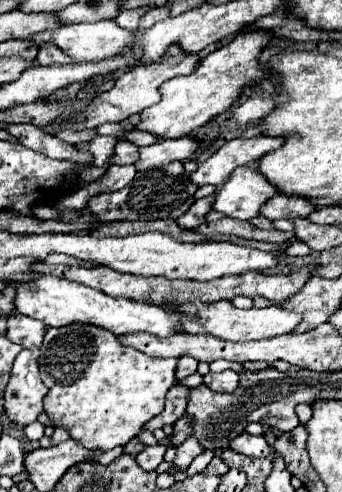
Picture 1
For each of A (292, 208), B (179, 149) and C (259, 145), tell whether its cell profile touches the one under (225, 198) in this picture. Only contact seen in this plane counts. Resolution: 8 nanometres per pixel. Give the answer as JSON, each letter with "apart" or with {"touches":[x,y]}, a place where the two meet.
{"A":{"touches":[267,201]},"B":"apart","C":{"touches":[233,171]}}

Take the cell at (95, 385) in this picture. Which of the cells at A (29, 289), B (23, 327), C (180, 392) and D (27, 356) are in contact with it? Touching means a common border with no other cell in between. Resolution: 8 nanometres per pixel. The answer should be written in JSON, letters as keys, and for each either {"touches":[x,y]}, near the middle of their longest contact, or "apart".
{"A":{"touches":[84,323]},"B":{"touches":[43,340]},"C":{"touches":[161,409]},"D":{"touches":[41,382]}}

